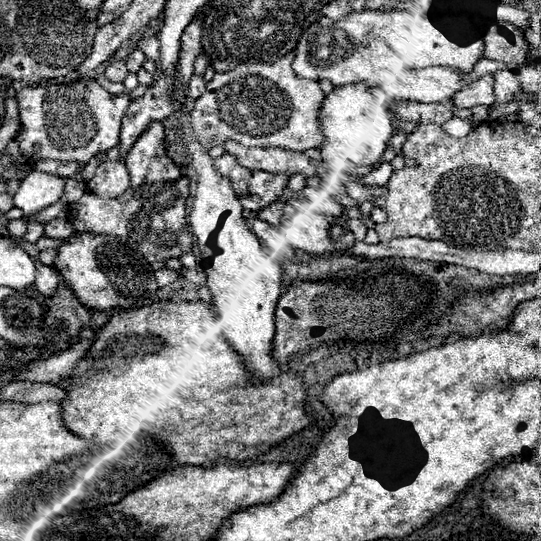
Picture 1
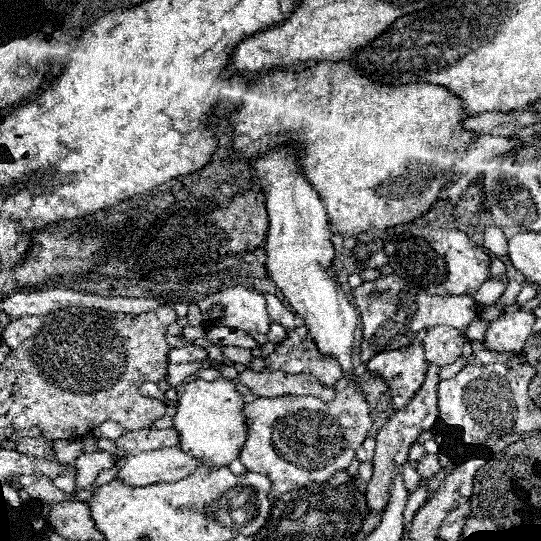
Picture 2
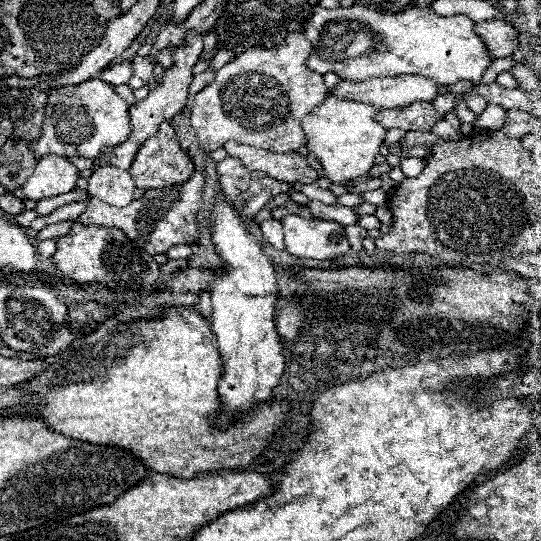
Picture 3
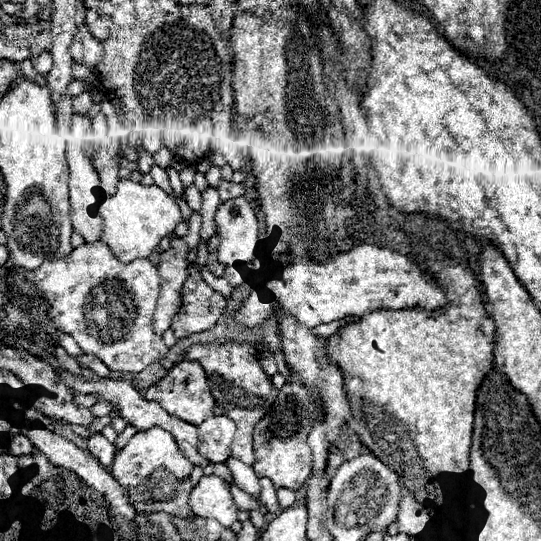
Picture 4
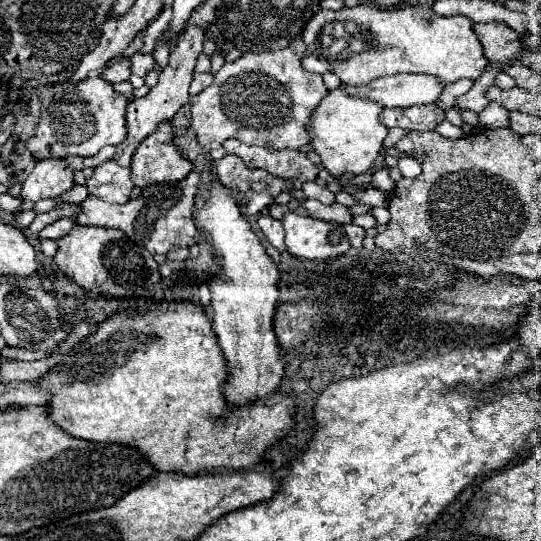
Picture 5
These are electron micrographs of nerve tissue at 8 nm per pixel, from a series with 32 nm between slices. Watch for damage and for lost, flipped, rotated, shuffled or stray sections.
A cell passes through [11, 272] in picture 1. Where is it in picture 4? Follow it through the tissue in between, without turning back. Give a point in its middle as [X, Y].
[287, 536]

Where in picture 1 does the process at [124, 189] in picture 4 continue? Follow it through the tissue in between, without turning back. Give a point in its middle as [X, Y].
[356, 127]

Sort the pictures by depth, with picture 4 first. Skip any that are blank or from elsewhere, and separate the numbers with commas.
4, 3, 5, 2, 1

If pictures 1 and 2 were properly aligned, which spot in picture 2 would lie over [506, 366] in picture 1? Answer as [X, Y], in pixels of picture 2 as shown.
[33, 197]

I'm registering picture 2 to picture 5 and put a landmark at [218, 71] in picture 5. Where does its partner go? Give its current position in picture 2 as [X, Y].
[349, 464]

